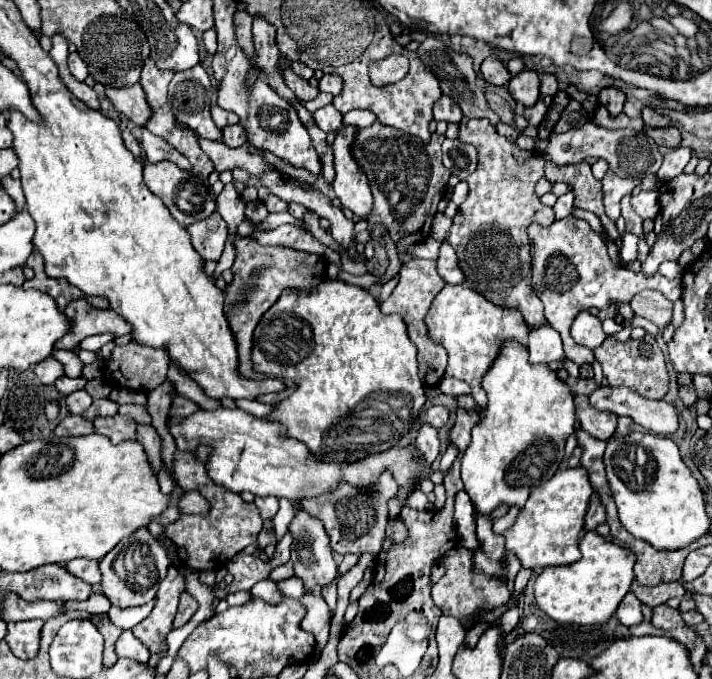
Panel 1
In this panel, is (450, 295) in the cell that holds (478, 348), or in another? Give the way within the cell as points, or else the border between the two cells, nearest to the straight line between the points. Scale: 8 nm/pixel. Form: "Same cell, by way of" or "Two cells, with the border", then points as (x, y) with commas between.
Same cell, by way of (471, 347), (456, 308)

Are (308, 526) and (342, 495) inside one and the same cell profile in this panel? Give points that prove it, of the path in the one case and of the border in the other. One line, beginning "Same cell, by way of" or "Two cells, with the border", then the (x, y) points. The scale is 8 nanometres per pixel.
Two cells, with the border (302, 499), (301, 504), (303, 508), (323, 522), (324, 529), (330, 536), (330, 547), (333, 552)

